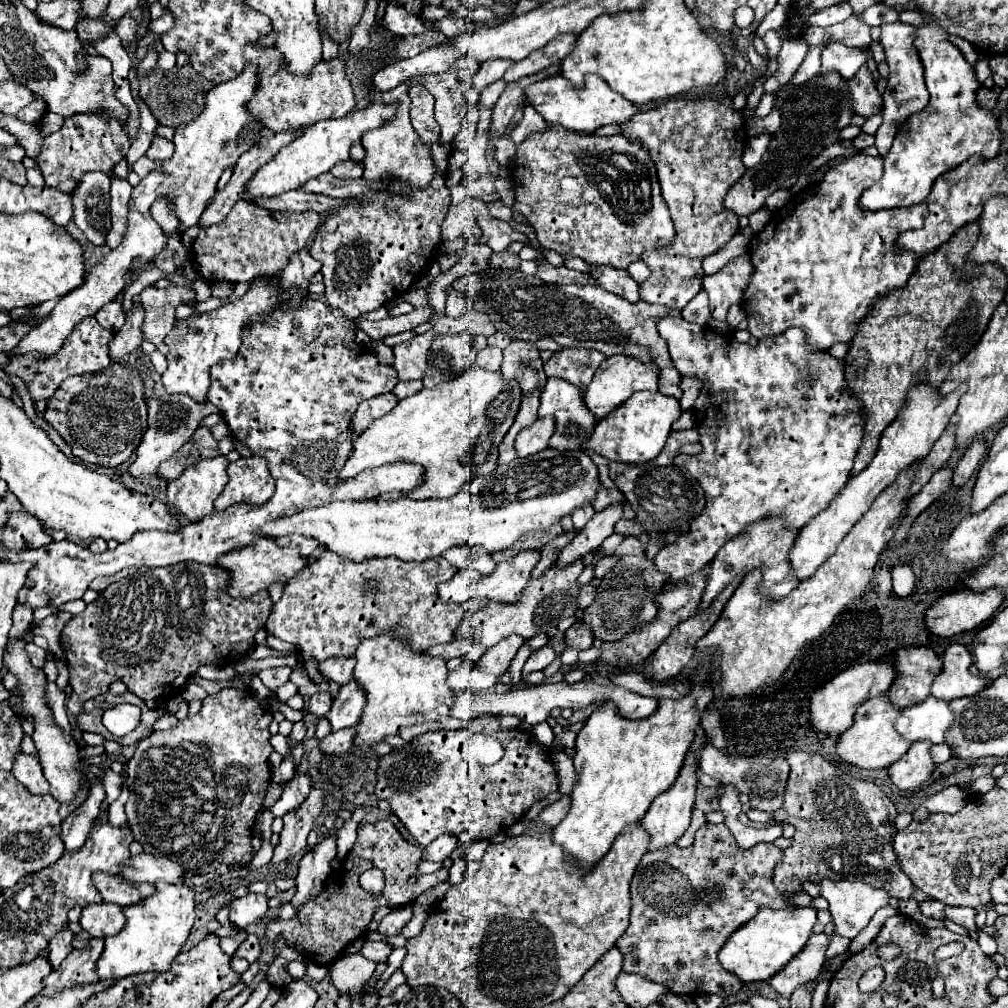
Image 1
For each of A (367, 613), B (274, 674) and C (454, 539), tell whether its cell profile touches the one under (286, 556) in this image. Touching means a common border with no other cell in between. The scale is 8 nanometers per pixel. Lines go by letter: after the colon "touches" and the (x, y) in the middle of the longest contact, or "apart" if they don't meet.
A: touches (295, 574)
B: apart
C: touches (267, 537)

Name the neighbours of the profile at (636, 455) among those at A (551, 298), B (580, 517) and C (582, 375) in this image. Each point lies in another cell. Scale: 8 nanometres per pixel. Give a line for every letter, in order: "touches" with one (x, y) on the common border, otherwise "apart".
A: touches (667, 395)
B: apart
C: apart

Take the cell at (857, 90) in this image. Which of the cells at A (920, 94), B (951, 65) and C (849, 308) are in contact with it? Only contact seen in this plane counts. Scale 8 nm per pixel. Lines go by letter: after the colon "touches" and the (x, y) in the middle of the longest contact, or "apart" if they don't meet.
A: touches (882, 103)
B: apart
C: apart

